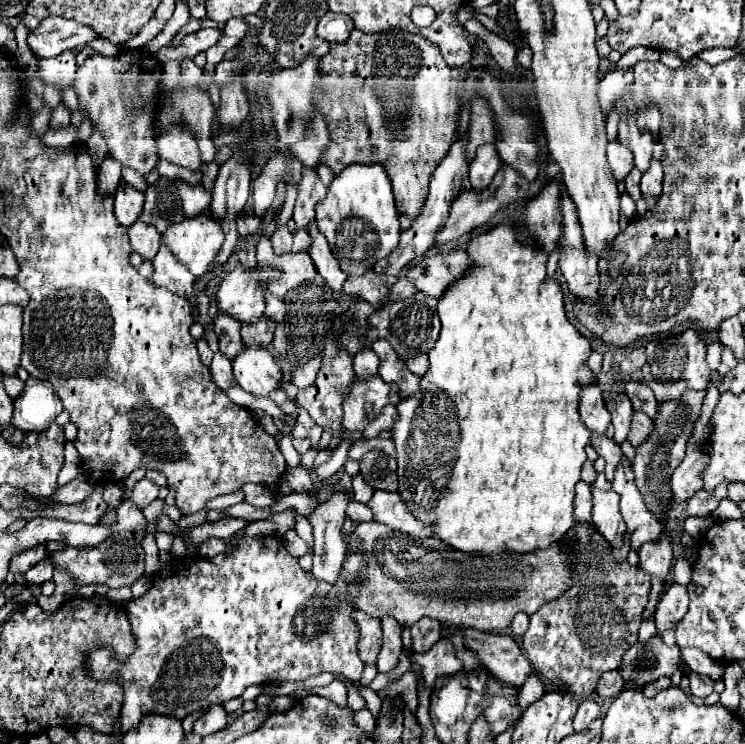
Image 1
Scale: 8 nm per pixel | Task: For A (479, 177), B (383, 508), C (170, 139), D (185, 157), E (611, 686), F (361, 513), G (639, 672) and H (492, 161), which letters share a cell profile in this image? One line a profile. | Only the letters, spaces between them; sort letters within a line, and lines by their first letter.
A H
B
C D
E
F
G

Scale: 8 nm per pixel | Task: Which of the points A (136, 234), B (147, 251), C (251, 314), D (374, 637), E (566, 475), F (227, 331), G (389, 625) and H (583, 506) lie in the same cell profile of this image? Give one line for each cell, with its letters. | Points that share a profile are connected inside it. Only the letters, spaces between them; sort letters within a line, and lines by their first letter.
A B
C
D
E
F
G
H

